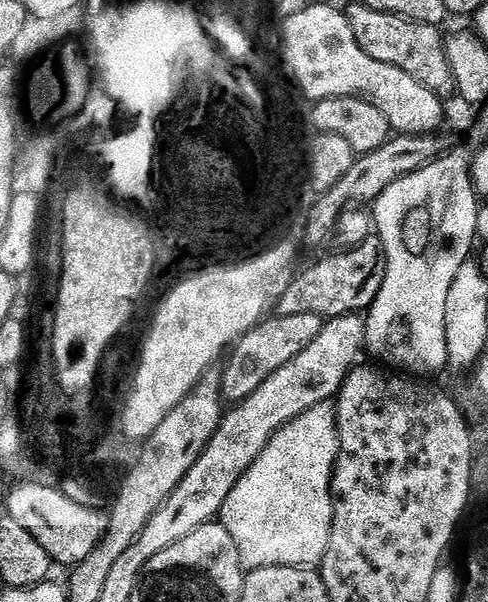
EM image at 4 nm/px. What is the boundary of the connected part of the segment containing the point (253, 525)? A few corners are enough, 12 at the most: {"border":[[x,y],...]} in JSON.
{"border":[[338,414],[286,424],[220,522],[247,569],[321,565]]}

